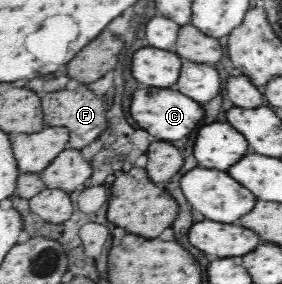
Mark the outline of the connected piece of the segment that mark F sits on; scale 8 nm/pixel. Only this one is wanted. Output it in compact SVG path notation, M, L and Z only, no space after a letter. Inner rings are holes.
M87 85L74 91L64 89L47 93L41 98L41 107L46 127L62 126L70 130L69 143L67 144L70 149L82 151L106 130L108 123L106 102L88 90Z

